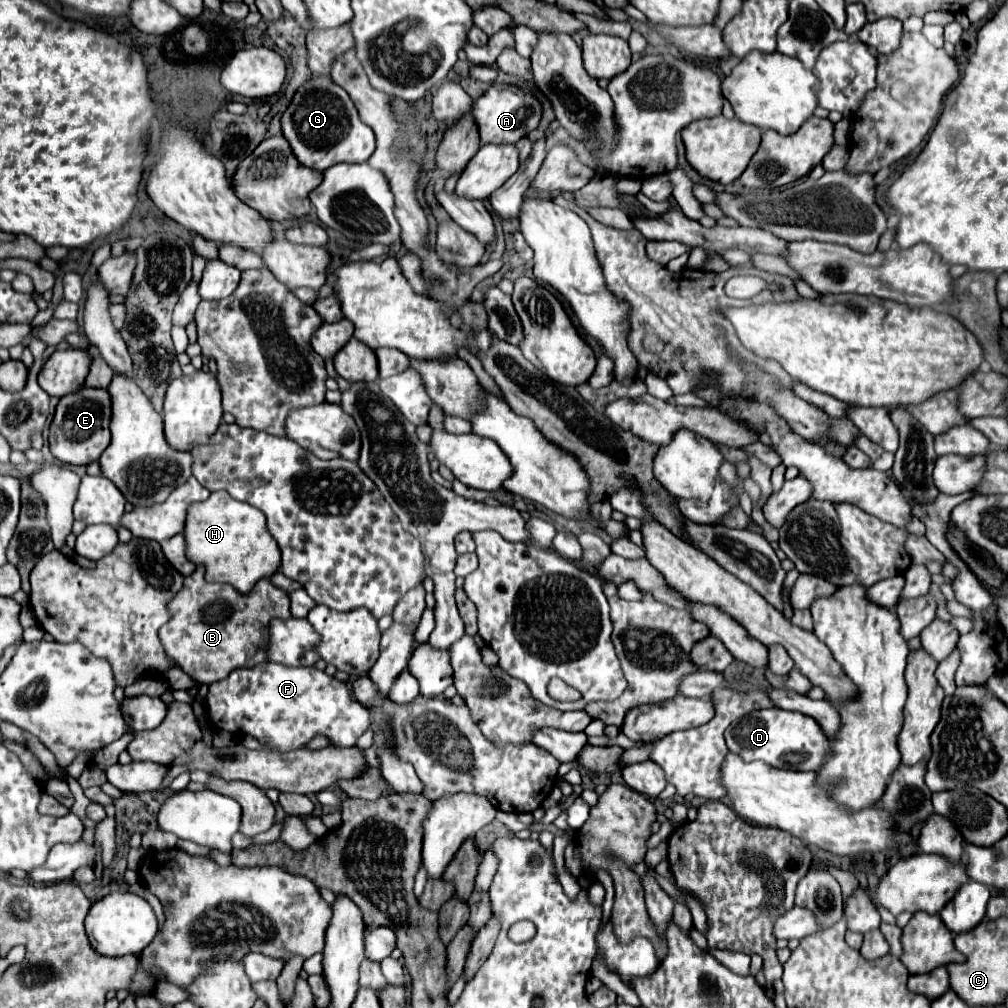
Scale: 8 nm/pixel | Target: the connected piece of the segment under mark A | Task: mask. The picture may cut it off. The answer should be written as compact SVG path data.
M491 85L485 95L473 103L473 119L479 129L481 145L513 145L537 127L541 119L541 103L527 85Z

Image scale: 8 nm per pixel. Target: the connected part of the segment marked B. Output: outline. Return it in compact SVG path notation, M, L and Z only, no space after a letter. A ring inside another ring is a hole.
M197 567L189 577L183 581L183 589L169 601L171 621L159 629L159 639L169 657L177 661L177 665L195 681L199 683L215 683L227 677L233 669L239 667L253 667L265 661L267 653L267 625L271 625L273 617L291 617L289 613L289 597L283 589L271 585L267 579L261 579L255 589L247 595L235 591L231 585L225 583L207 583L203 579L205 569Z

